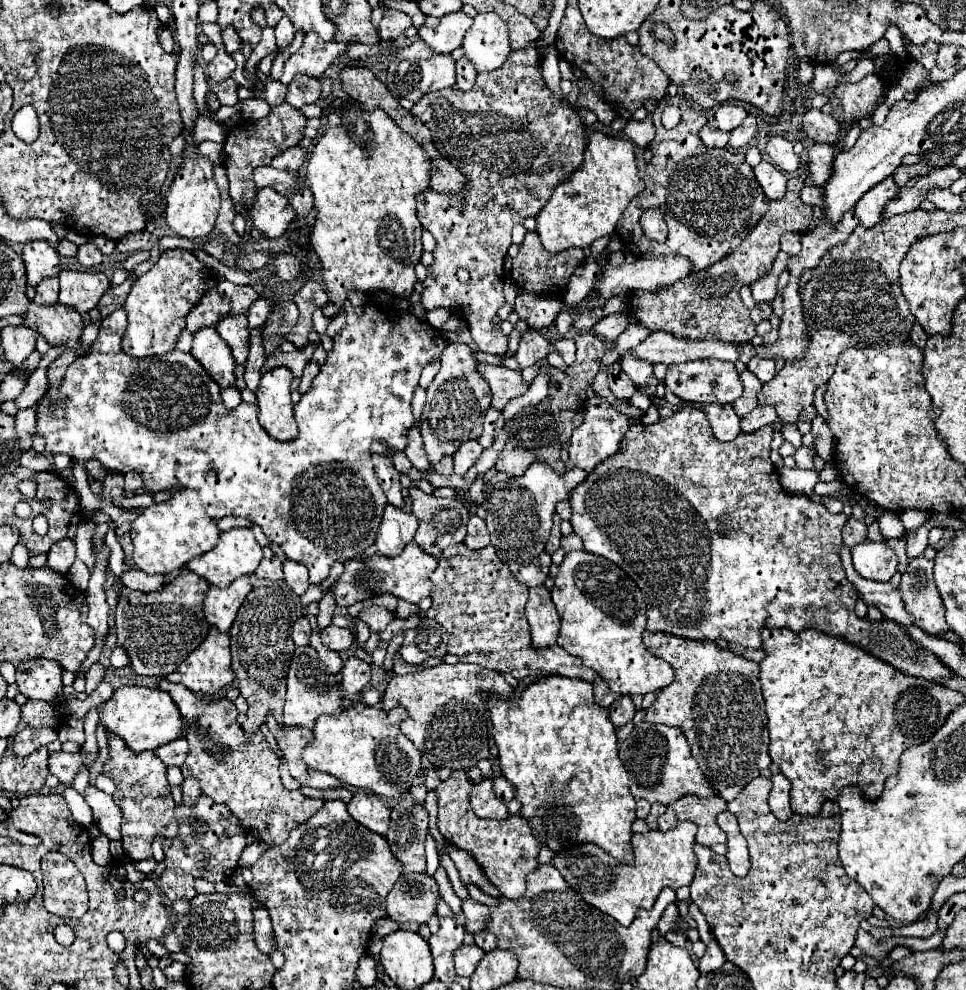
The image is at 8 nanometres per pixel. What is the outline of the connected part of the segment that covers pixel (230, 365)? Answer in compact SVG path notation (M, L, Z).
M205 325L203 329L193 333L193 347L191 347L193 357L199 359L199 363L213 375L213 379L221 385L233 385L233 369L235 369L235 359L231 355L231 347L223 341L223 337L217 333L215 327Z

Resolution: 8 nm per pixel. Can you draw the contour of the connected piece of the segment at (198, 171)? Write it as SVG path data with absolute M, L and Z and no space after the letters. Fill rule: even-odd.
M191 149L167 193L167 209L165 209L167 225L181 237L189 237L189 239L205 237L215 229L219 207L221 207L221 199L219 199L217 183L213 181L213 165L209 163L209 159L199 157L195 149Z

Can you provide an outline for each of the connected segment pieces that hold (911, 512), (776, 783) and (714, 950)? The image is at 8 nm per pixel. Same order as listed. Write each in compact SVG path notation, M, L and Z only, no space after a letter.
M909 509L900 514L900 519L907 534L915 533L917 528L926 522L930 517L931 513L918 509Z
M781 773L773 775L771 781L773 781L773 789L769 793L769 807L771 807L773 815L779 821L789 821L793 817L793 811L789 807L789 789L791 789L791 783Z
M713 939L713 941L707 945L705 955L699 959L699 971L701 971L701 973L711 973L711 971L719 969L723 963L725 963L725 955L723 955L719 943Z

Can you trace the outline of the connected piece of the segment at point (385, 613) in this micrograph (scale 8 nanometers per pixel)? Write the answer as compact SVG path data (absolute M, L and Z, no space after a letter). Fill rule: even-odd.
M369 607L359 613L359 619L365 621L371 631L383 631L395 619L395 613L385 607Z

